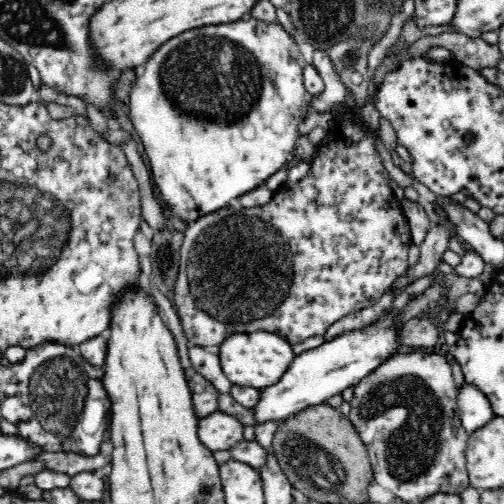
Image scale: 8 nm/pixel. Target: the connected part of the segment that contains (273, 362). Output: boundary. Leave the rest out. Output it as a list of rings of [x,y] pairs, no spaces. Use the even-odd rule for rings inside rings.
[[[259,330],[250,334],[250,336],[234,333],[232,338],[228,338],[220,346],[218,356],[220,356],[220,366],[227,378],[232,381],[232,384],[264,389],[280,380],[280,376],[292,364],[295,354],[292,345],[283,337],[265,330]]]

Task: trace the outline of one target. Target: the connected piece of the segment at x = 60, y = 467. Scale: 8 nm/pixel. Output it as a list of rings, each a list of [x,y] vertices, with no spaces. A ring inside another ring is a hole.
[[[100,451],[92,456],[84,456],[74,452],[40,452],[34,460],[44,462],[45,469],[74,476],[79,472],[90,472],[109,464],[108,457]]]

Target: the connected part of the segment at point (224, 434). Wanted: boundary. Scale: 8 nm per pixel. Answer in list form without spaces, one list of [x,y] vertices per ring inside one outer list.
[[[218,410],[198,420],[198,438],[212,452],[229,450],[244,440],[244,425]]]

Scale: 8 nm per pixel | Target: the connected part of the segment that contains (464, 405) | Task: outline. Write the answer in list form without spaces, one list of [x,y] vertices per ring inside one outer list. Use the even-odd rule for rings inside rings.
[[[464,383],[457,392],[457,413],[469,432],[478,430],[495,417],[488,397],[474,385]]]

